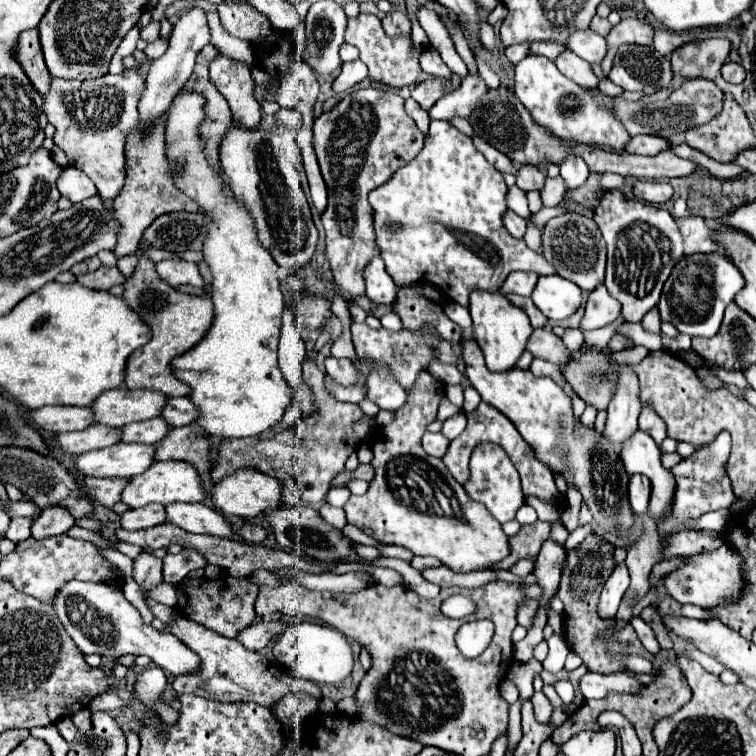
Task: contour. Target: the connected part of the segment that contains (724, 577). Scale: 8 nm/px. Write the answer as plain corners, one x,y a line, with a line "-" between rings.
726,545
714,551
690,555
682,567
664,575
664,587
678,603
694,603
704,609
710,609
724,599
738,599
742,589
742,557

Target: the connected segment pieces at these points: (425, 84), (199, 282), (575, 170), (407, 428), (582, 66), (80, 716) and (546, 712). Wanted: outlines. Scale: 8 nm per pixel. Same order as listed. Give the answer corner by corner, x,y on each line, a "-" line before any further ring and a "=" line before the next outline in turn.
452,75
452,79
428,77
412,91
412,99
418,101
420,107
430,109
440,97
444,97
446,93
450,93
450,91
454,91
458,87
460,87
460,77
458,75
=
182,259
160,261
160,263
156,263
156,271
172,287
178,287
178,285
204,287
206,285
202,275
200,275
200,271
198,271
198,265
182,261
=
568,155
560,165
560,175
566,181
568,189
576,189
578,185
582,185
588,179
590,171
588,171
586,163
580,159
580,155
=
430,373
420,375
418,387
414,389
414,395
408,395
406,405
396,413
396,419
386,425
378,427
372,435
372,467
376,469
374,479
370,481
370,489
362,497
350,497
344,505
348,523
362,529
366,535
374,537
380,543
390,545
402,545
410,549
414,555
432,555
438,557
444,565
448,565
452,571
468,573
476,569
488,569
492,563
504,559
510,553
508,547
508,535
502,531
502,525
490,515
490,511
470,499
460,483
446,471
442,459
430,457
422,451
420,439
424,435
424,427
434,421
440,401
444,399
444,385
434,379
=
562,51
556,57
556,67
560,69
562,75
566,75
568,79
572,79
574,83
582,85
582,87
596,87
598,85
598,77
592,73
590,63
586,63
584,59
578,59
578,55
574,55
572,51
=
82,709
72,717
72,723
76,725
76,729
82,735
88,735
92,731
92,711
90,709
=
540,691
540,693
534,693
534,695
530,697
530,701
532,701
532,705
534,705
534,715
536,715
536,719
538,719
540,723
546,723
546,721
550,719
550,711
552,711
552,705
550,705
548,697

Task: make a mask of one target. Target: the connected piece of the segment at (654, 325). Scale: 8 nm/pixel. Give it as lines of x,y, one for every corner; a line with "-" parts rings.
652,307
652,311
648,311
642,319
644,329
652,331
652,333
660,333
660,315
658,315
658,307

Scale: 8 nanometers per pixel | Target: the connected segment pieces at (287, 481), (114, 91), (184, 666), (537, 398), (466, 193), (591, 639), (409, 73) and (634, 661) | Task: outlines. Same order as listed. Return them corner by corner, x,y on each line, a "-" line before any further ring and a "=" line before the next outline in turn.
302,361
302,379
314,393
314,411
300,419
294,427
278,431
270,439
244,437
222,439
218,457
210,469
210,481
220,481
230,471
240,467
254,467
270,477
276,477
282,485
282,505
320,505
328,493
334,477
344,471
346,459
358,449
360,437
354,433
354,425
366,421
368,415
354,403
340,403
324,389
324,373
314,361
=
146,57
144,63
124,69
120,75
106,73
90,81
52,79
50,91
44,95
44,113
56,127
54,143
66,153
72,167
90,175
102,199
114,199
124,187
124,141
140,123
138,101
144,93
150,65
152,59
=
68,581
52,599
52,607
82,653
96,653
110,659
118,659
126,653
148,655
160,669
166,669
172,675
182,675
198,667
198,659
192,655
194,651
184,643
142,623
138,609
124,597
120,587
92,581
=
462,339
460,345
466,363
466,377
470,379
470,385
480,393
482,401
496,407
514,423
514,427
520,431
524,441
534,449
536,457
542,463
546,463
552,471
560,471
568,483
576,481
582,499
592,511
598,525
606,529
628,529
632,525
632,511
626,499
628,473
624,471
618,455
614,455
614,447
610,447
606,437
594,439
594,431
586,427
582,427
582,439
572,437
576,417
572,415
570,397
562,391
562,387
550,377
536,377
532,371
522,371
516,367
504,373
492,373
484,365
482,351
476,341
=
430,121
430,131
422,151
398,167
394,175
374,191
368,201
372,205
376,243
382,249
386,271
392,275
398,287
410,283
432,283
444,291
452,301
468,307
468,295
474,289
498,291
510,271
534,271
538,275
554,275
556,269
544,255
532,251
524,239
514,239
504,223
502,211
506,211
506,183
502,173
486,161
486,157
472,145
472,139
460,133
448,121
=
588,535
576,549
572,549
568,553
568,565
562,573
562,581
560,581
560,589
558,589
558,597
564,603
564,639
568,643
568,647
582,657
584,665
588,667
588,671
594,673
618,673
624,669
624,663
620,659
612,659
606,653
606,641
602,639
602,631
614,629
616,627
616,617
612,619
602,619
598,615
598,599
600,599
600,591
606,583
606,579
610,577
610,573
614,571
616,563
614,563
614,545
596,537
596,535
=
360,13
354,19
348,19
348,29
346,29
346,43
358,47
360,51
360,61
368,67
368,77
376,83
400,89
400,87
412,87
418,83
422,75
420,59
410,55
412,49
412,37
410,35
396,35
388,37
382,29
382,21
376,15
366,15
=
628,655
626,657
626,669
634,671
634,673
650,673
652,671
652,663
646,661
646,659
642,659
642,657

